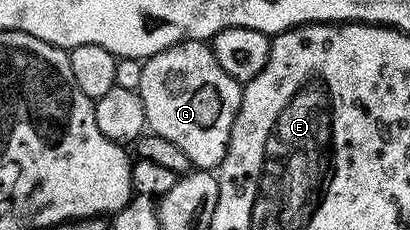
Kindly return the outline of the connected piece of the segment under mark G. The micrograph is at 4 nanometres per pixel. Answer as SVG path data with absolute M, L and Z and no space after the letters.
M180 40L141 65L137 92L143 98L148 131L175 142L197 170L216 170L227 152L231 126L241 101L242 81L231 78L204 40Z

